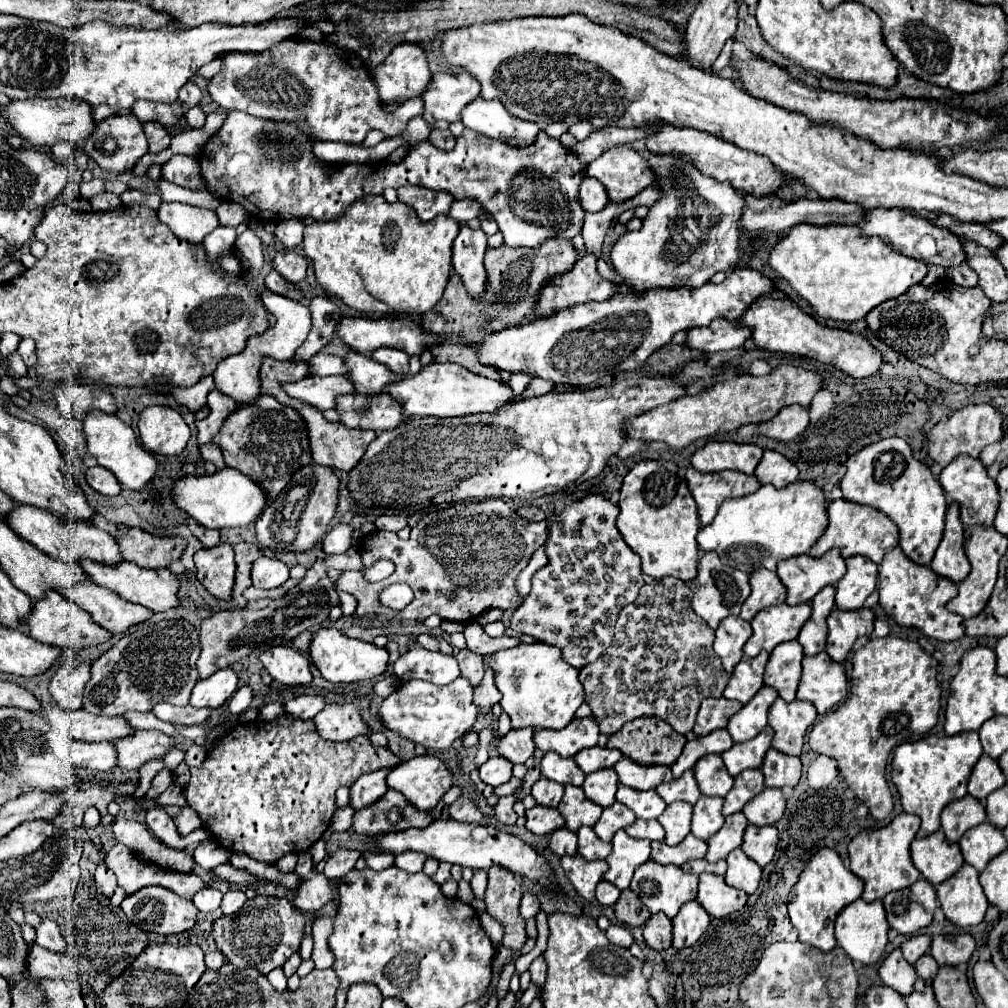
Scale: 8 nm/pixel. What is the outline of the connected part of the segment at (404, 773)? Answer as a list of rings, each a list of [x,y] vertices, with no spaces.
[[[417,755],[399,763],[387,775],[387,785],[399,789],[413,807],[431,811],[451,789],[453,775],[441,759],[433,755]]]

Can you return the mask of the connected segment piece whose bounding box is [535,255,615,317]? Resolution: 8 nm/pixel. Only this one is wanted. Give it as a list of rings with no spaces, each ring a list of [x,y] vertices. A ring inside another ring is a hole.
[[[583,255],[575,267],[555,277],[545,285],[537,305],[537,317],[549,317],[551,313],[585,301],[605,301],[613,295],[615,285],[597,273],[597,259]]]

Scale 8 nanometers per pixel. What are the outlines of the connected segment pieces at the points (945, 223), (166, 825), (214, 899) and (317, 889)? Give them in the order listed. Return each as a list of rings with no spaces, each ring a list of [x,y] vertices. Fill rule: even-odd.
[[[939,213],[935,219],[931,219],[931,223],[939,225],[939,227],[945,227],[945,229],[949,229],[949,231],[961,235],[961,237],[967,237],[967,239],[975,241],[977,245],[983,245],[983,247],[987,247],[987,249],[991,249],[991,251],[997,249],[997,247],[1003,243],[1003,239],[1001,239],[997,233],[989,231],[987,227],[983,227],[983,225],[979,225],[979,223],[963,225],[963,223],[959,223],[959,221],[955,221],[953,217],[941,215],[941,213]]]
[[[153,807],[147,811],[147,819],[145,819],[147,827],[151,829],[151,833],[161,841],[165,843],[167,847],[173,847],[173,849],[179,849],[183,851],[187,845],[191,843],[201,843],[205,839],[209,839],[209,833],[205,829],[195,829],[193,833],[189,833],[187,837],[181,837],[177,827],[175,827],[175,821],[161,809],[161,807]]]
[[[205,887],[201,893],[199,893],[199,907],[203,911],[213,911],[221,905],[221,897],[223,893],[219,889],[213,889],[213,887]]]
[[[299,853],[297,873],[305,881],[293,893],[295,895],[295,899],[293,899],[295,907],[299,907],[299,909],[303,909],[307,913],[317,913],[325,905],[335,901],[335,895],[337,895],[335,885],[321,871],[313,871],[313,861],[311,861],[309,853]]]

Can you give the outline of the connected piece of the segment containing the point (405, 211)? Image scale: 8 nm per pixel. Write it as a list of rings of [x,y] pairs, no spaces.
[[[371,195],[355,201],[343,217],[335,221],[317,221],[305,227],[303,251],[311,259],[317,283],[327,291],[327,295],[339,297],[345,305],[357,311],[381,311],[381,313],[405,313],[431,311],[449,281],[451,275],[451,243],[459,233],[459,223],[447,215],[435,217],[427,223],[415,217],[415,211],[401,201],[389,203],[383,195]]]

